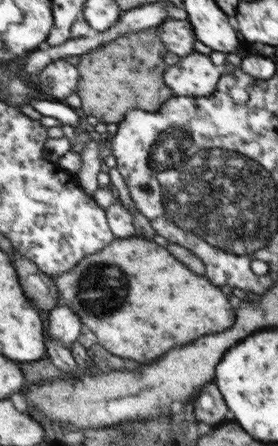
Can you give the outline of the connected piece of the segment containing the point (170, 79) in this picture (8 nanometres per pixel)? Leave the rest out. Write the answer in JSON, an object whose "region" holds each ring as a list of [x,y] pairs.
{"region":[[[194,51],[166,68],[164,84],[170,86],[174,96],[208,96],[216,89],[221,75],[209,55]]]}

